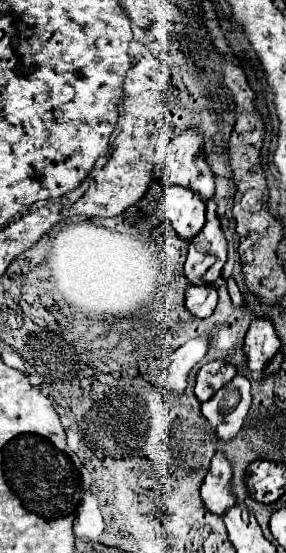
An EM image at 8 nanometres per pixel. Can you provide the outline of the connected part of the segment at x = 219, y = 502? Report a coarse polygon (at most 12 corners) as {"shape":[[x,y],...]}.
{"shape":[[221,453],[201,483],[203,507],[219,517],[235,505],[231,463]]}

